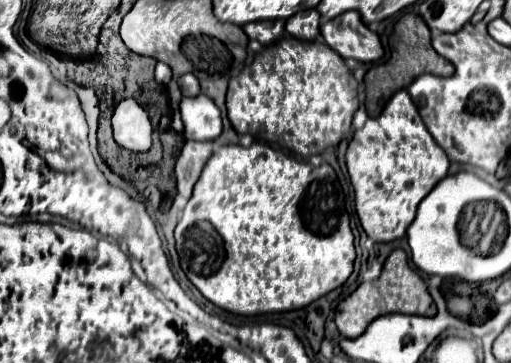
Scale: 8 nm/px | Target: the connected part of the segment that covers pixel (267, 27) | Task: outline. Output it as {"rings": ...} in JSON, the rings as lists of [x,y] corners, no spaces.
{"rings":[[[263,21],[263,23],[247,23],[245,27],[245,33],[249,35],[249,39],[255,39],[259,41],[261,45],[269,45],[271,41],[275,41],[275,35],[273,35],[273,21]]]}

